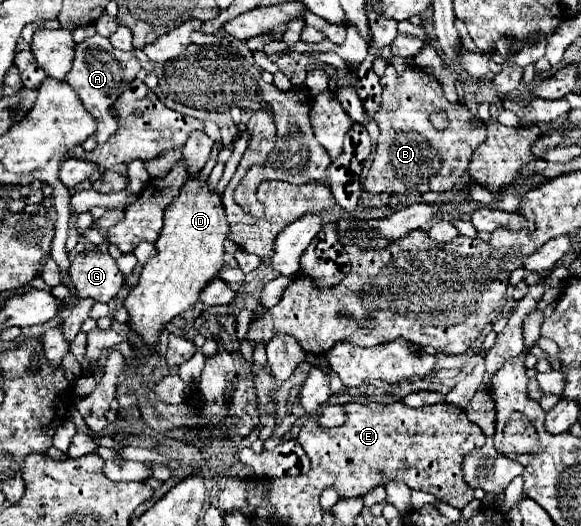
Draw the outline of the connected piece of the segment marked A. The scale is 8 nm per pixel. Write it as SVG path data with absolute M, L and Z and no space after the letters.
M95 35L75 47L75 61L73 61L73 69L67 75L67 83L79 93L83 105L97 119L97 133L95 133L97 145L103 145L105 141L109 141L109 137L117 131L117 121L111 117L109 107L117 101L123 89L135 79L139 69L141 69L139 59L131 51L115 49L107 37Z

